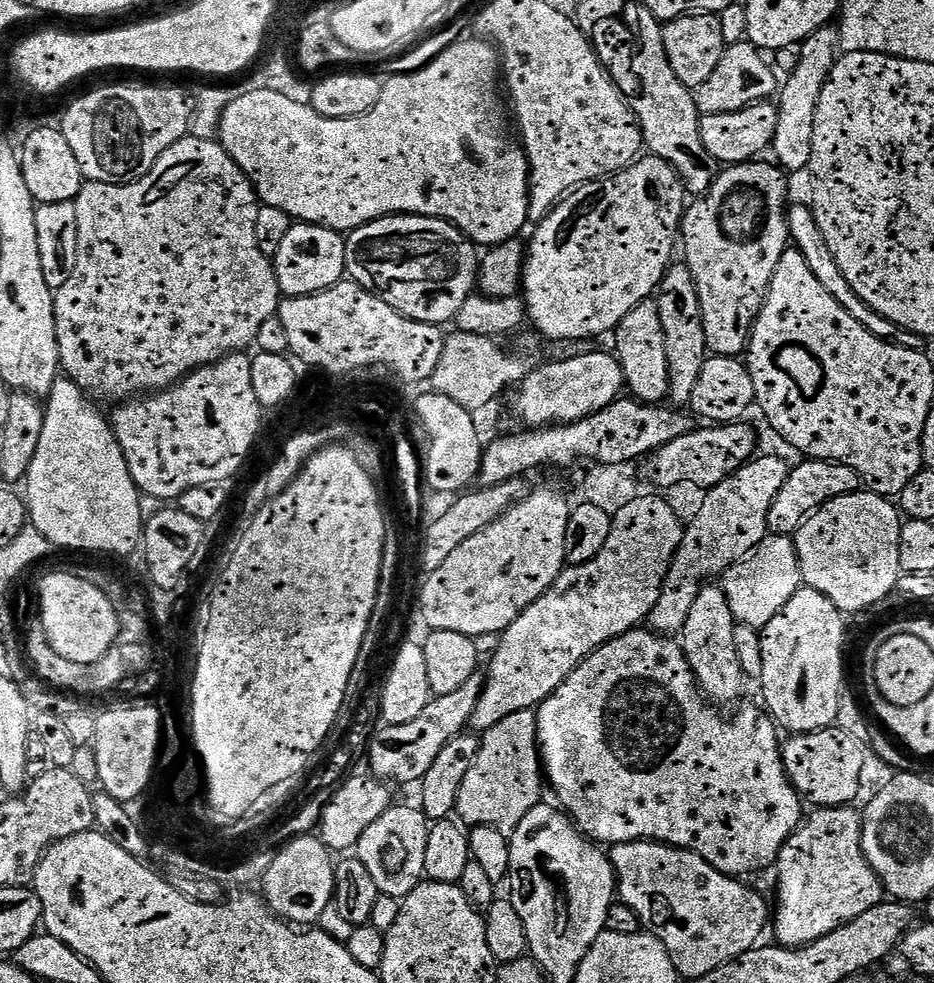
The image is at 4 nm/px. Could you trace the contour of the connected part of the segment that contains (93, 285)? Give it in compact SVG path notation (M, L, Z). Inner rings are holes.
M193 134L183 136L178 142L174 142L174 146L170 146L170 150L166 150L166 154L162 154L162 158L158 158L156 165L150 170L150 174L146 174L134 184L97 184L95 182L88 182L83 185L81 192L75 198L75 206L78 210L78 222L80 223L81 233L86 234L92 239L92 253L87 253L86 263L83 265L82 271L78 278L73 279L71 284L67 284L64 288L59 289L55 293L56 297L56 333L58 334L58 348L60 350L60 366L63 375L69 380L72 380L83 388L88 394L95 394L97 392L100 396L109 396L115 402L127 402L133 398L143 397L145 394L155 394L168 389L180 383L185 376L190 376L197 372L199 368L206 368L213 364L220 363L228 356L235 356L243 353L244 348L252 348L258 338L258 332L262 330L262 322L266 322L266 318L277 315L282 293L278 286L278 278L276 277L276 270L273 261L266 255L262 254L262 250L258 246L258 234L256 227L258 226L258 210L262 207L262 201L256 194L256 187L248 180L247 174L236 165L234 158L228 153L224 147L221 146L215 139L203 140Z

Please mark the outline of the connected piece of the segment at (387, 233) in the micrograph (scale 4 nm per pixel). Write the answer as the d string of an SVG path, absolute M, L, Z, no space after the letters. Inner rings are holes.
M397 214L371 220L347 233L344 249L348 263L347 275L351 279L361 284L367 292L373 292L378 298L382 298L386 306L394 306L398 314L418 322L444 326L447 325L447 320L448 323L455 321L456 315L460 313L468 297L473 295L478 284L477 245L447 220L435 220L433 216Z

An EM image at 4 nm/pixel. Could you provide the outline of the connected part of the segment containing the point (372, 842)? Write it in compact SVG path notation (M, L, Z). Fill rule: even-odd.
M393 806L384 811L378 822L368 827L366 834L362 834L356 843L354 856L362 862L362 866L366 866L366 870L370 870L370 878L374 878L380 895L406 897L425 879L429 827L430 821L419 807Z

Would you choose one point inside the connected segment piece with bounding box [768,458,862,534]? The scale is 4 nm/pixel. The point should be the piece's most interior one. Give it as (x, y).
(813, 483)

